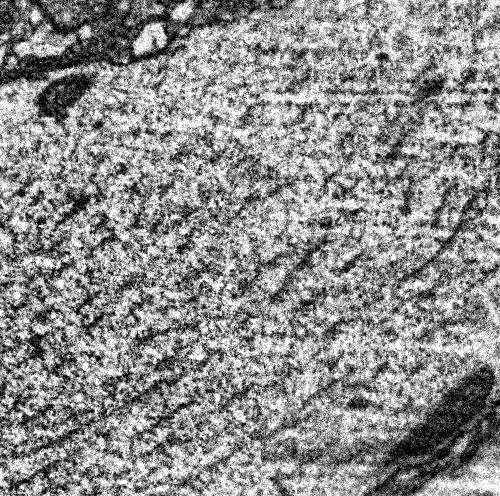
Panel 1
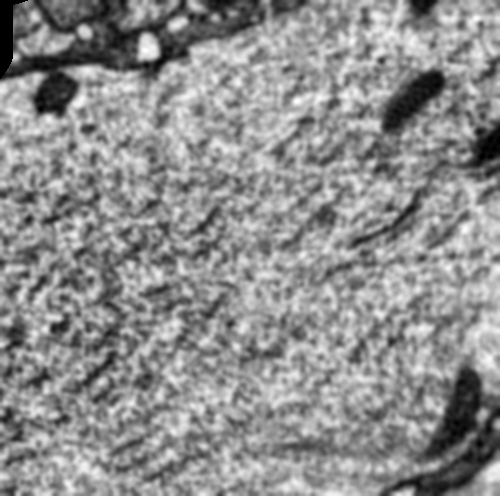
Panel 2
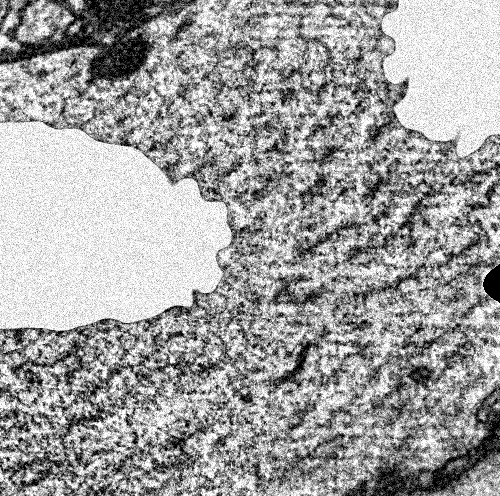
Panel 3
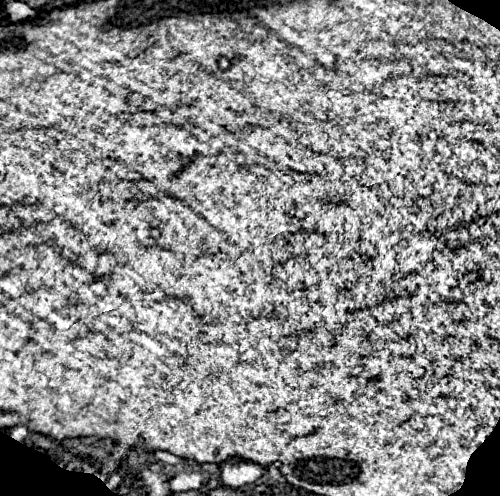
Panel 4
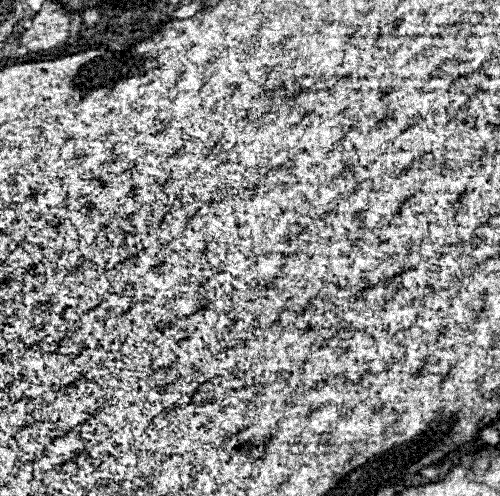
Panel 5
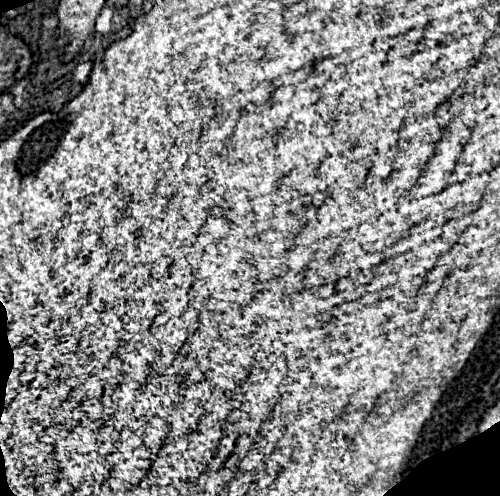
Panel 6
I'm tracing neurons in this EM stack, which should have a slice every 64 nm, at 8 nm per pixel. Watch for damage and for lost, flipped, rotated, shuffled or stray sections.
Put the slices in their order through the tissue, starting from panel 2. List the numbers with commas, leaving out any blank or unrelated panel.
2, 1, 4, 6, 5, 3

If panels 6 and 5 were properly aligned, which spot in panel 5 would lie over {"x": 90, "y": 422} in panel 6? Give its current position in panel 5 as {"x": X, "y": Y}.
{"x": 32, "y": 352}

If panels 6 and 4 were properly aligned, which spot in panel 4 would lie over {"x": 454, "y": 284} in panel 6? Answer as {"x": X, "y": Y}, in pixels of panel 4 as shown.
{"x": 143, "y": 71}

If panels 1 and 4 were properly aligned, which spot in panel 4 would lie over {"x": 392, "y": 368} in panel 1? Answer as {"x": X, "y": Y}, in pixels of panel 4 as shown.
{"x": 178, "y": 76}

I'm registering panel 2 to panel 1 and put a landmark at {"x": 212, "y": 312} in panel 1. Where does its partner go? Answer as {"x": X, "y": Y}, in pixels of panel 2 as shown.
{"x": 209, "y": 308}

